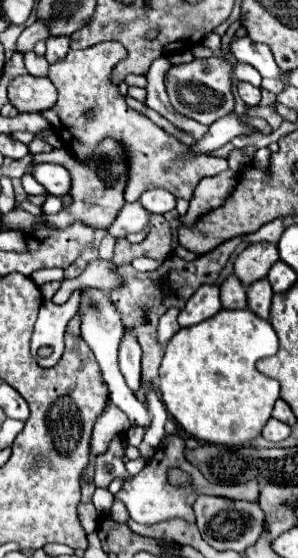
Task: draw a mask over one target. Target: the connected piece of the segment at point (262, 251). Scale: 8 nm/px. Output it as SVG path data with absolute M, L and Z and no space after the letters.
M252 243L234 261L234 275L242 285L252 285L268 275L270 267L278 261L278 247L274 243Z

